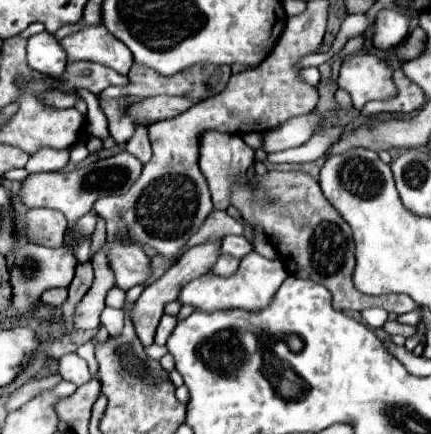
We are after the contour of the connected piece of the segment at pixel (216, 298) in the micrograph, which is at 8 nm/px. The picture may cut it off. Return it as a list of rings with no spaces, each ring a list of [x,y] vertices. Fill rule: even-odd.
[[[251,252],[241,260],[237,272],[227,278],[213,276],[209,272],[209,274],[203,274],[203,276],[191,280],[189,284],[185,284],[179,290],[177,302],[195,306],[195,310],[201,310],[201,312],[217,312],[217,310],[257,312],[257,310],[265,310],[265,306],[269,306],[269,302],[273,300],[275,292],[279,290],[279,286],[287,274],[289,272],[285,270],[281,260],[267,260],[267,258],[259,256],[257,252]]]

